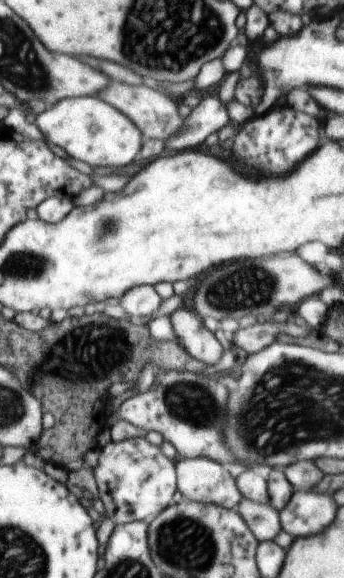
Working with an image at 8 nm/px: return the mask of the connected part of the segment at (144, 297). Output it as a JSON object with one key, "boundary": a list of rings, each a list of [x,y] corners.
{"boundary":[[[152,285],[137,286],[128,291],[119,301],[121,308],[137,322],[145,316],[155,314],[163,304],[161,296]]]}

